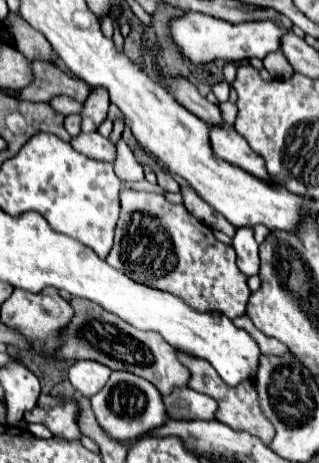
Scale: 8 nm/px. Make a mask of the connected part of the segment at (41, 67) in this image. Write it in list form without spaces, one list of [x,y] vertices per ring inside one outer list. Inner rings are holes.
[[[36,60],[31,63],[34,72],[34,82],[26,88],[20,90],[20,100],[30,100],[30,102],[48,102],[54,96],[70,96],[78,102],[84,102],[90,86],[78,78],[78,76],[70,76],[66,72],[62,72],[56,68],[54,64]]]

